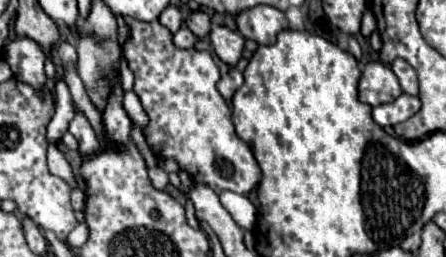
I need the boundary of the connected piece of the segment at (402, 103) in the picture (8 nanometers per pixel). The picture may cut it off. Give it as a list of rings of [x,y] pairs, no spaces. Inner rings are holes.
[[[401,94],[395,102],[383,104],[383,106],[375,106],[373,108],[373,120],[379,126],[395,126],[401,124],[405,120],[409,120],[413,114],[417,114],[421,108],[421,102],[417,96],[409,96],[409,94]]]

